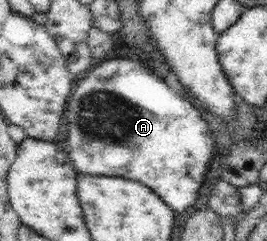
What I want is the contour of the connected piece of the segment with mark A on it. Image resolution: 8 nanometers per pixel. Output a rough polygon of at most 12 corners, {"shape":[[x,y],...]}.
{"shape":[[102,61],[64,113],[76,171],[191,209],[217,148],[144,63]]}

